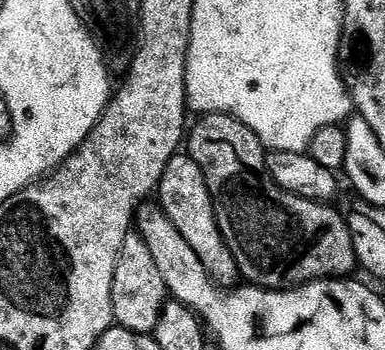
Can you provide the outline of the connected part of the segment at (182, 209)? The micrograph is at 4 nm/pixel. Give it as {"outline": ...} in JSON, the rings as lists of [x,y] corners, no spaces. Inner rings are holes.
{"outline":[[[177,153],[167,163],[167,172],[164,173],[163,179],[159,182],[157,188],[157,196],[158,195],[161,210],[167,214],[171,224],[179,230],[181,237],[191,246],[193,253],[197,253],[197,257],[201,257],[201,261],[211,275],[212,280],[214,280],[216,284],[226,285],[225,283],[231,283],[234,279],[237,279],[239,267],[235,263],[235,254],[228,249],[227,243],[223,240],[223,235],[219,232],[219,218],[215,216],[215,204],[211,201],[211,190],[208,189],[201,169],[191,159],[190,154]]]}

